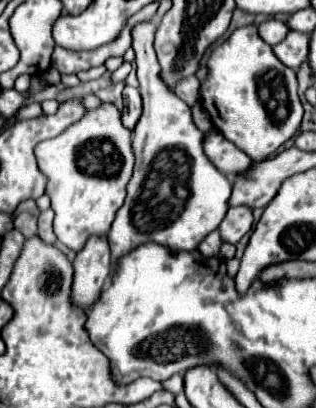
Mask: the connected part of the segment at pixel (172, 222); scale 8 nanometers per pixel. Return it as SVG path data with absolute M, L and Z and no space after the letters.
M139 22L135 24L133 42L131 48L135 50L135 64L137 64L137 78L139 78L139 90L143 96L143 114L131 134L133 138L133 154L135 154L135 170L133 178L127 186L127 198L125 204L117 210L117 216L111 224L111 230L107 234L109 246L111 246L111 264L117 266L119 258L135 250L137 246L145 242L157 242L171 252L191 252L197 250L199 244L205 240L207 234L219 228L227 214L227 200L231 196L231 180L225 174L219 174L215 166L207 160L207 156L201 150L203 132L195 126L191 118L191 108L177 98L167 86L163 86L163 80L159 78L159 62L153 50L153 36L155 36L155 22Z

